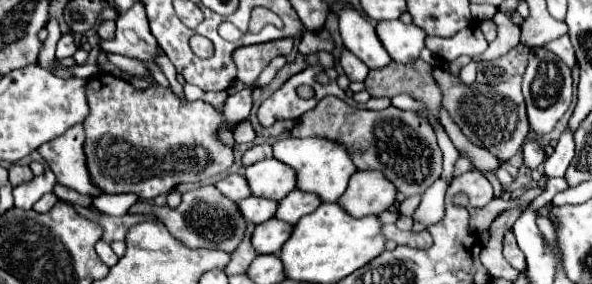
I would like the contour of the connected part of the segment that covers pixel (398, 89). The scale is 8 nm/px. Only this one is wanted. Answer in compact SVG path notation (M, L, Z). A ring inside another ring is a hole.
M417 59L411 63L389 63L381 69L371 69L364 81L371 97L393 97L397 93L409 93L423 101L433 115L441 105L441 91L431 77L431 65Z

